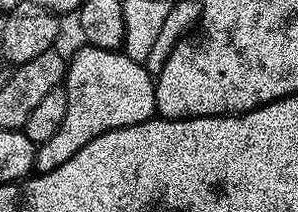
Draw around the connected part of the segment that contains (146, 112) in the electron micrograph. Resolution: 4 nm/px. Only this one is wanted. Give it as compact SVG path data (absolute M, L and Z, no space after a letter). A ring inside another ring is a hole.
M88 44L81 45L75 55L70 55L67 64L65 89L69 105L65 121L49 140L38 143L35 152L35 170L44 174L53 168L61 168L85 144L97 140L105 132L147 122L156 113L155 83L146 65L133 60L122 49L106 50Z

